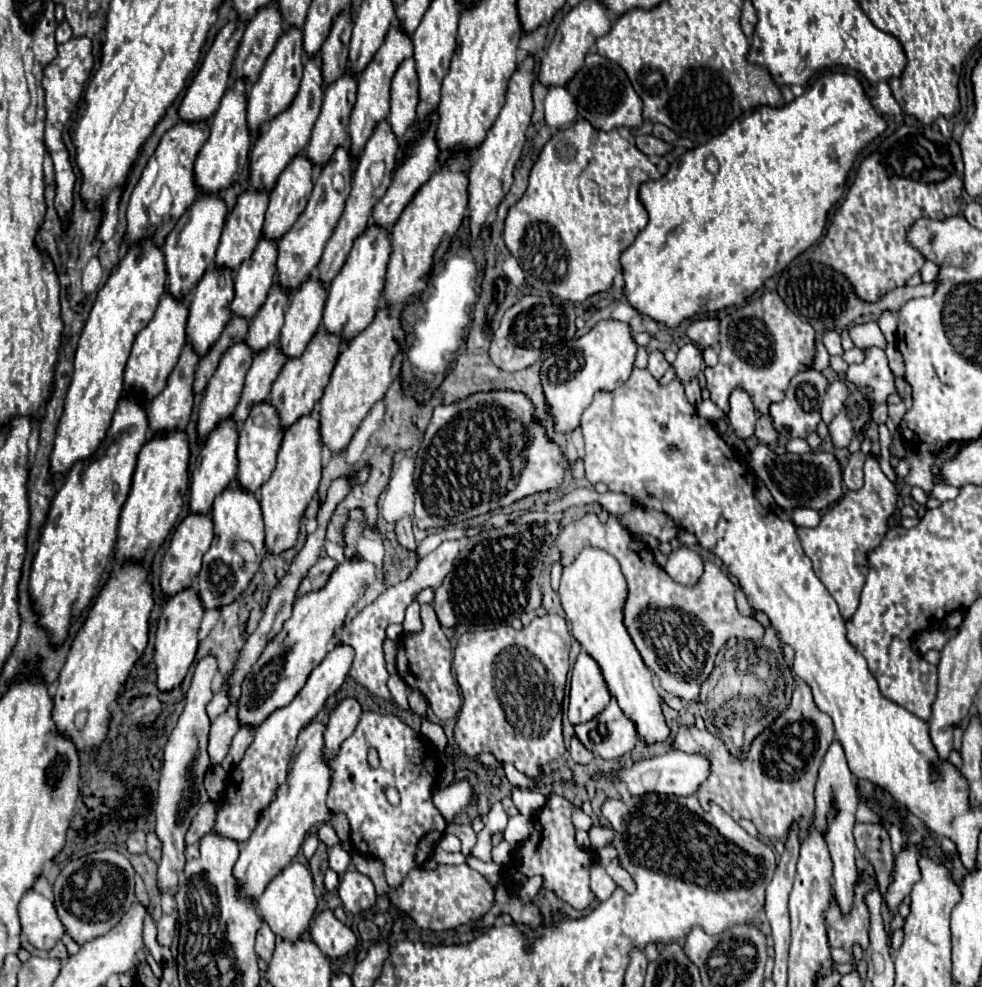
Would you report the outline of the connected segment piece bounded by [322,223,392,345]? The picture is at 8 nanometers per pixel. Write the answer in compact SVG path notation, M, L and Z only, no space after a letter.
M370 223L368 229L354 241L348 261L344 263L342 271L334 277L328 289L328 299L326 299L324 313L322 313L322 327L328 333L336 335L342 345L346 345L352 337L362 333L372 323L380 307L380 297L384 289L384 277L386 277L390 253L392 253L390 233L384 227L376 227L374 223Z

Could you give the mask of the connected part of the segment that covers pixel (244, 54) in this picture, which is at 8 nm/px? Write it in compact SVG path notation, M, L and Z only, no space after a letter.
M278 3L268 5L268 9L260 9L260 13L256 13L256 17L246 25L244 37L232 63L230 77L244 79L252 85L258 79L268 55L272 53L282 33L284 23L278 11Z

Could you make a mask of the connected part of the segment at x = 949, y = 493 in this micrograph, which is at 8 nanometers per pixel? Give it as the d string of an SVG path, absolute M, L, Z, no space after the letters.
M936 483L930 491L930 497L938 499L938 501L948 501L948 499L954 499L956 495L958 495L958 489L952 485L944 485L944 483Z

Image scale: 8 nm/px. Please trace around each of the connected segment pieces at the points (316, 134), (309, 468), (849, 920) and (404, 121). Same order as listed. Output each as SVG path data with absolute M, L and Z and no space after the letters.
M346 73L344 77L340 77L338 81L334 81L330 87L326 87L324 91L324 101L322 101L322 111L320 111L320 117L314 125L314 131L312 131L312 139L306 147L306 157L308 161L322 169L330 159L332 159L332 153L344 145L348 141L348 133L346 133L346 127L348 127L348 119L350 119L350 113L352 113L352 107L354 107L354 101L356 101L356 85L358 81Z
M306 415L284 433L282 447L278 451L276 469L260 489L260 507L266 525L264 549L272 555L280 555L296 545L300 533L300 521L318 489L320 471L322 471L322 443L318 427L320 423L316 415Z
M866 883L856 885L856 899L850 915L842 915L838 905L834 903L826 913L826 925L828 925L828 941L830 947L842 947L852 949L854 943L862 945L862 949L868 947L868 923L870 913L864 905L864 895L870 887Z
M406 59L394 79L392 79L392 91L390 91L390 127L392 133L402 139L406 129L416 119L416 105L418 105L418 77L414 59Z

